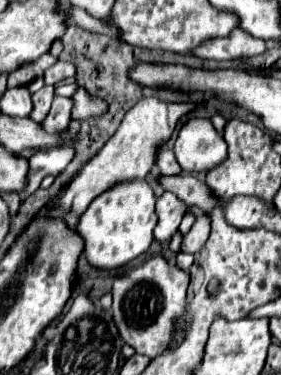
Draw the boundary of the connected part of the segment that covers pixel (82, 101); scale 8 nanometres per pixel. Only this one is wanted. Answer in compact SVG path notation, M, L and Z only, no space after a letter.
M80 87L74 93L74 109L72 119L88 119L88 117L100 117L108 111L108 103L102 97L92 95L88 89Z

